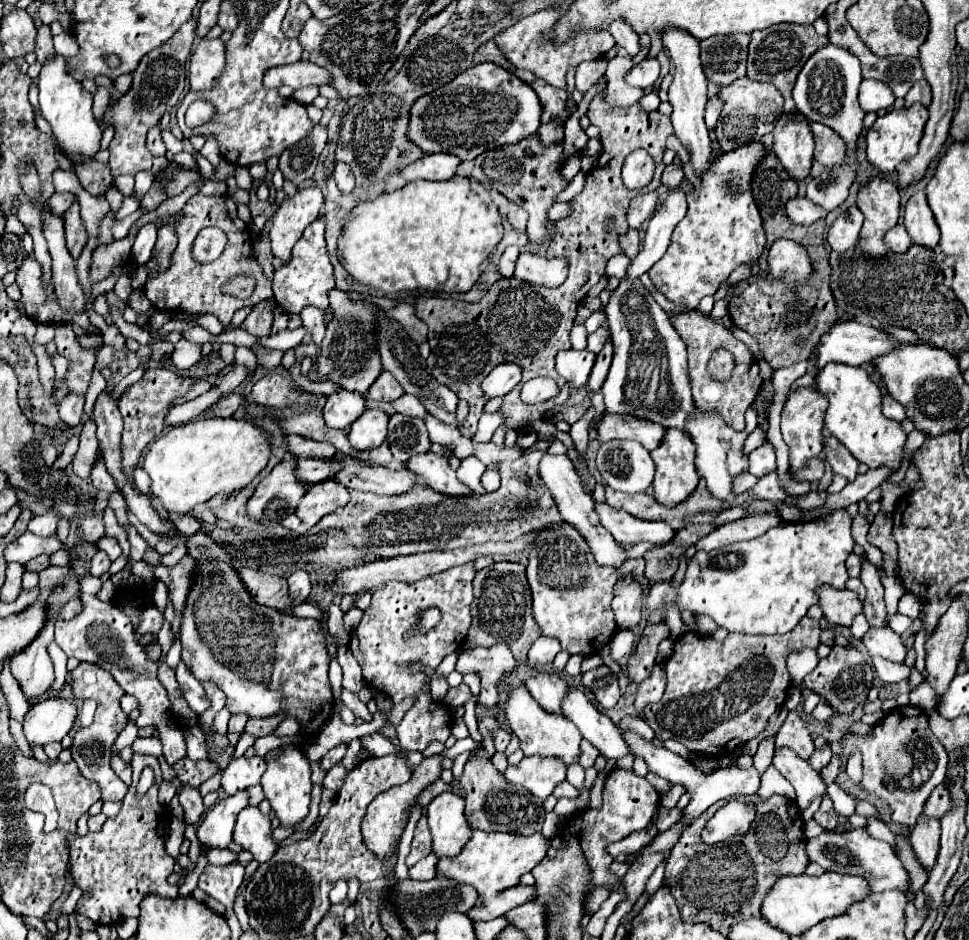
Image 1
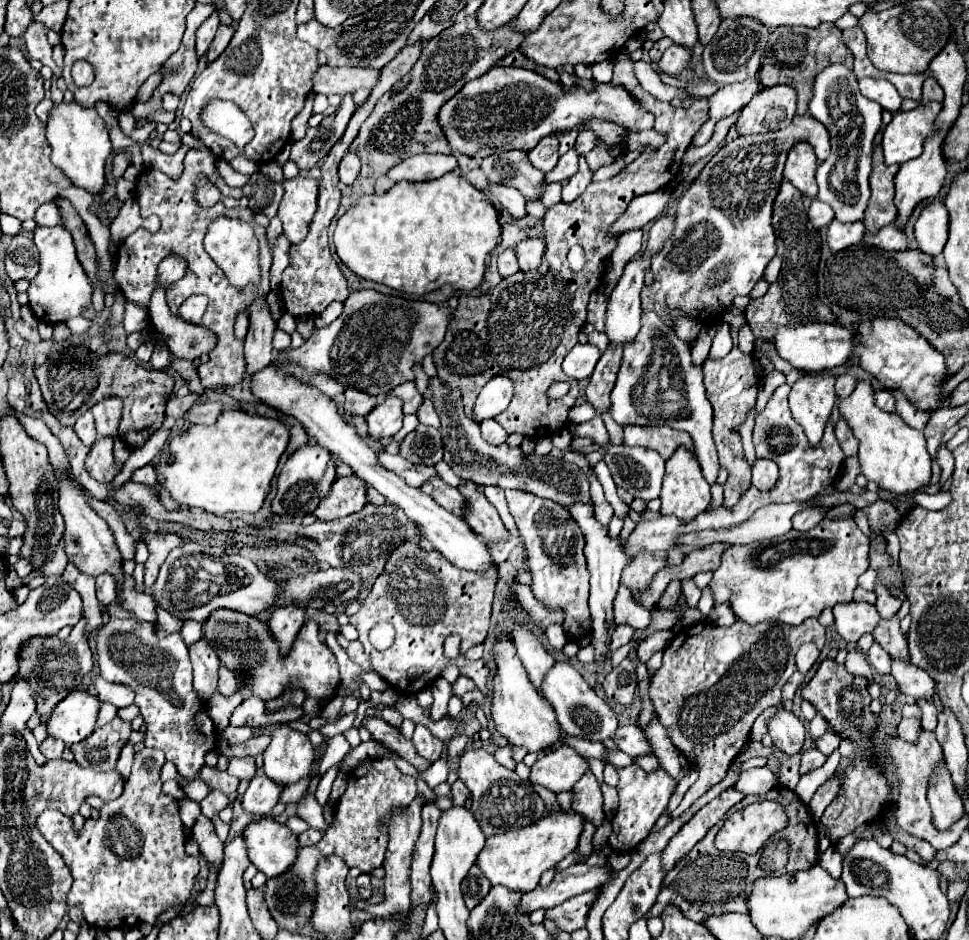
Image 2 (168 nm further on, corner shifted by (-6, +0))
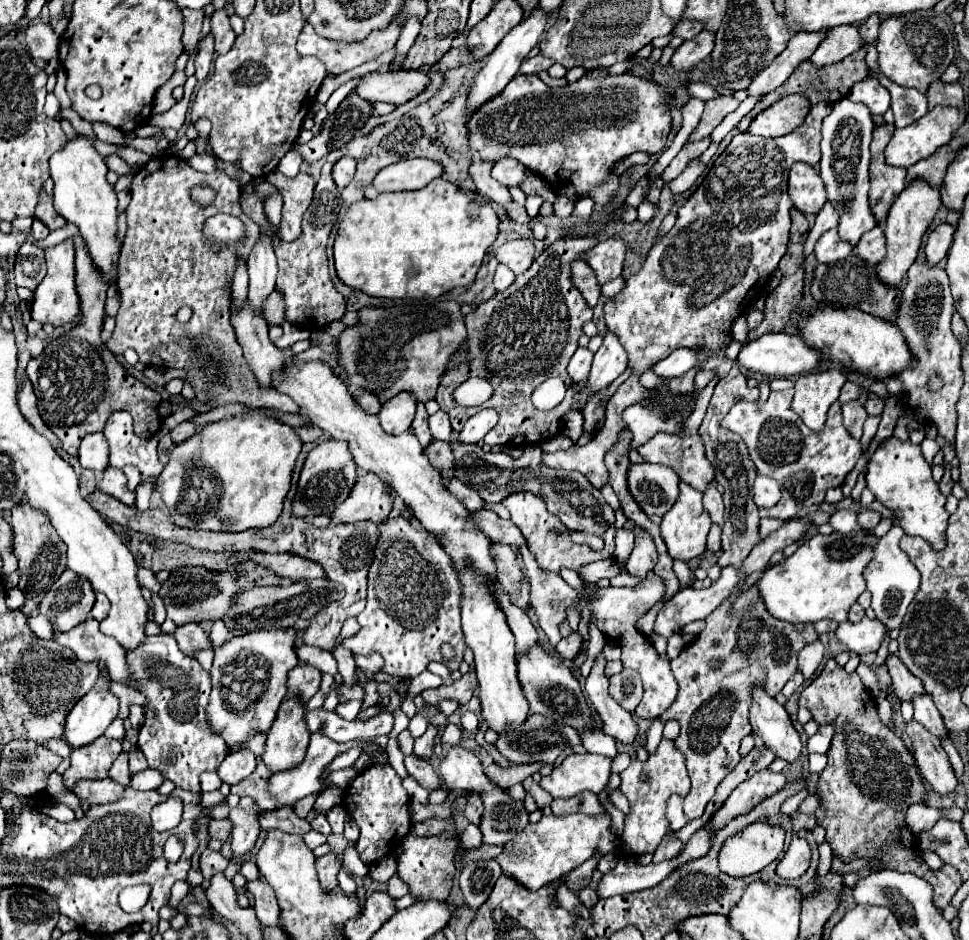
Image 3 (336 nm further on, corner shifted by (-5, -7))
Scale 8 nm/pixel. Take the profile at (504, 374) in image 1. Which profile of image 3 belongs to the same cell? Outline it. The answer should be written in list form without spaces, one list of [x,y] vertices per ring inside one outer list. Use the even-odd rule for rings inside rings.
[[[483,409],[477,415],[471,417],[471,421],[465,423],[463,431],[457,435],[459,443],[479,443],[483,437],[497,425],[499,415],[495,409]]]

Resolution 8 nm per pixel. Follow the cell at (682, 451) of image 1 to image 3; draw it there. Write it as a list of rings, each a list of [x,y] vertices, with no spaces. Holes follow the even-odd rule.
[[[681,483],[679,485],[679,499],[677,503],[671,507],[671,511],[667,511],[663,515],[663,523],[661,523],[661,537],[667,545],[667,551],[673,559],[679,559],[679,561],[691,561],[699,555],[703,555],[705,551],[705,539],[707,539],[707,533],[711,529],[711,519],[707,517],[705,509],[703,509],[703,501],[701,501],[701,493],[697,489],[693,489],[691,485],[685,485]]]

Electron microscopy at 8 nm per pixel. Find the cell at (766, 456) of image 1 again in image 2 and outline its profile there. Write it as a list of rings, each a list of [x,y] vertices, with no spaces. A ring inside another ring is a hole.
[[[758,458],[752,466],[752,484],[760,490],[770,490],[778,480],[778,466],[768,458]]]

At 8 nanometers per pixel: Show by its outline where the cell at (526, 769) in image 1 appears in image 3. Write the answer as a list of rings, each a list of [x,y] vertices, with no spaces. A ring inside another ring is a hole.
[[[569,755],[559,767],[541,779],[541,787],[555,799],[569,799],[583,791],[599,795],[607,789],[613,759],[603,755]]]

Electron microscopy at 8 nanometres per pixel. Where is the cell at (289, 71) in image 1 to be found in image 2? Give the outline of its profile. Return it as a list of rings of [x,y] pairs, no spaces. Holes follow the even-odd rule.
[[[318,66],[316,74],[312,74],[312,90],[318,94],[350,94],[360,88],[374,88],[380,72],[370,68],[332,68]]]

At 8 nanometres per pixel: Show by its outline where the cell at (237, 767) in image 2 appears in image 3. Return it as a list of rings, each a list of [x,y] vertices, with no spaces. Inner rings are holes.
[[[247,749],[247,751],[237,751],[237,753],[229,753],[225,757],[225,761],[217,767],[217,775],[221,777],[223,783],[235,785],[239,781],[243,781],[245,777],[249,777],[255,769],[255,755]]]

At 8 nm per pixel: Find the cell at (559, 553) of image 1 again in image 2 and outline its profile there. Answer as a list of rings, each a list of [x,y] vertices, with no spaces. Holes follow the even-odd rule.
[[[506,490],[506,500],[508,500],[510,514],[516,520],[518,532],[526,542],[528,566],[530,566],[530,574],[532,574],[532,592],[534,592],[536,600],[540,600],[550,610],[560,608],[564,612],[562,628],[570,640],[580,640],[580,638],[588,636],[592,632],[592,618],[590,618],[590,610],[588,610],[590,586],[588,586],[588,568],[584,562],[584,536],[582,536],[580,528],[572,520],[570,512],[552,500],[546,500],[546,498],[540,498],[536,494],[522,492],[522,490]]]

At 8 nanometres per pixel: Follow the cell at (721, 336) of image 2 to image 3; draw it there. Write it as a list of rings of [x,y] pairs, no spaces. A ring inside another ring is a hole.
[[[717,377],[703,389],[703,393],[699,395],[701,399],[697,399],[697,407],[693,411],[693,415],[689,415],[687,423],[683,423],[683,431],[681,433],[657,433],[649,443],[645,443],[643,447],[639,447],[639,453],[641,457],[647,461],[647,463],[659,463],[659,465],[667,465],[671,467],[675,473],[679,473],[681,481],[685,481],[687,485],[693,485],[697,491],[703,493],[703,489],[707,489],[709,483],[713,483],[715,479],[715,469],[713,465],[707,461],[705,457],[705,449],[703,449],[703,441],[701,437],[697,435],[697,429],[705,417],[705,411],[707,411],[707,405],[711,401],[711,395],[713,395],[713,387],[717,383]]]

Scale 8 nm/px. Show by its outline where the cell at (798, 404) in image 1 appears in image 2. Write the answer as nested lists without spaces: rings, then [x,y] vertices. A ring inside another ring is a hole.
[[[806,374],[792,386],[788,400],[792,418],[804,428],[808,442],[816,446],[836,404],[834,378],[828,374]]]

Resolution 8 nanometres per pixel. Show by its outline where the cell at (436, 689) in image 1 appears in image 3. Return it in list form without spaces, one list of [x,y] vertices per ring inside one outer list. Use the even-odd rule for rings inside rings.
[[[429,725],[429,727],[427,727],[427,731],[425,731],[419,739],[415,739],[415,749],[413,749],[413,753],[415,753],[417,757],[429,759],[429,757],[431,757],[431,753],[433,753],[435,737],[437,737],[437,727]]]

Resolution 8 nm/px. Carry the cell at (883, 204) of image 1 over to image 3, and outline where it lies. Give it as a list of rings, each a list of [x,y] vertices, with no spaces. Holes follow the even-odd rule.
[[[883,123],[875,125],[873,141],[871,141],[871,165],[869,165],[869,177],[871,177],[871,191],[869,191],[869,203],[871,211],[877,219],[877,223],[883,227],[885,217],[889,213],[891,203],[897,199],[897,195],[905,189],[905,169],[903,167],[891,167],[885,163],[883,151],[895,131],[895,125]]]

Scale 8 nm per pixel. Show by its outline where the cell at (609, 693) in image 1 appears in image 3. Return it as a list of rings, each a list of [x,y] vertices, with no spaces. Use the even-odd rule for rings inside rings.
[[[623,669],[621,673],[613,675],[609,679],[609,693],[611,697],[623,707],[627,709],[629,713],[635,711],[635,707],[639,705],[641,701],[641,695],[643,695],[643,683],[641,683],[641,677],[637,671],[633,669]]]

